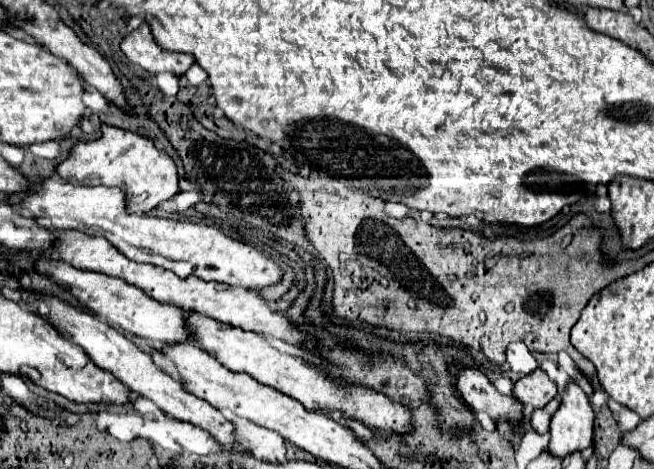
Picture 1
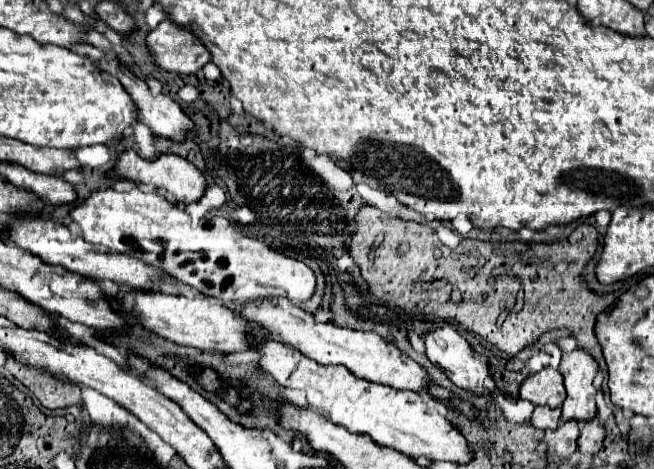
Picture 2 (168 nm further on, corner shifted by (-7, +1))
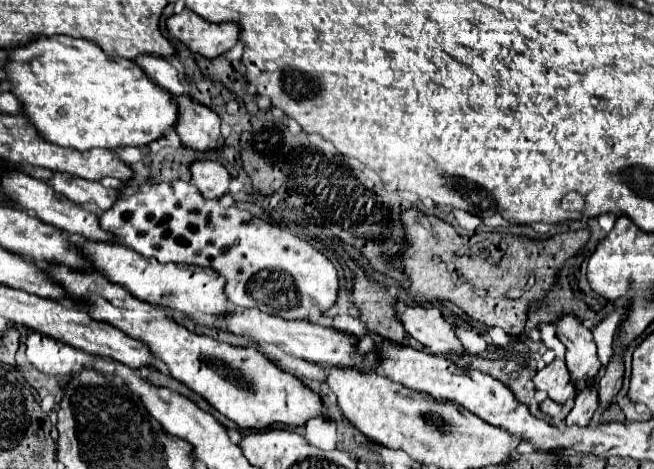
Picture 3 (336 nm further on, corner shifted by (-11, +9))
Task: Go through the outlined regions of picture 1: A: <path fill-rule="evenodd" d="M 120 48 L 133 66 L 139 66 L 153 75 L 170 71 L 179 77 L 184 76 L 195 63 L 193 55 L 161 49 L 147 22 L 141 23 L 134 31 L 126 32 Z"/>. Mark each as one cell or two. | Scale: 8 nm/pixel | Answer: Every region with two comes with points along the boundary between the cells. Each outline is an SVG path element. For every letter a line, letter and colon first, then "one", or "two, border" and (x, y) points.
A: one

